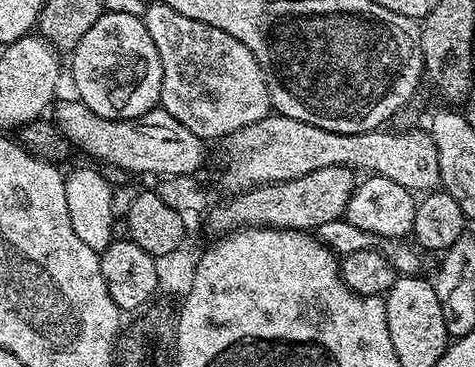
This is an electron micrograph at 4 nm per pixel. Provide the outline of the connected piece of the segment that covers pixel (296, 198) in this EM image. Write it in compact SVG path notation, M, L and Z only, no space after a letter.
M330 165L313 173L277 184L262 184L233 195L232 200L220 204L207 213L208 228L213 237L227 236L239 228L293 228L299 232L312 232L326 226L326 222L341 219L354 194L358 180L353 169Z

